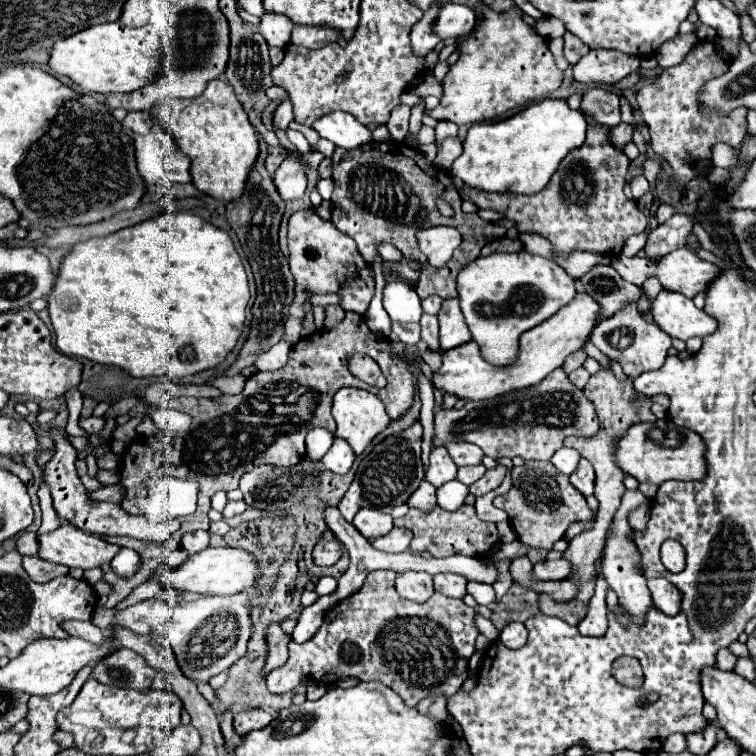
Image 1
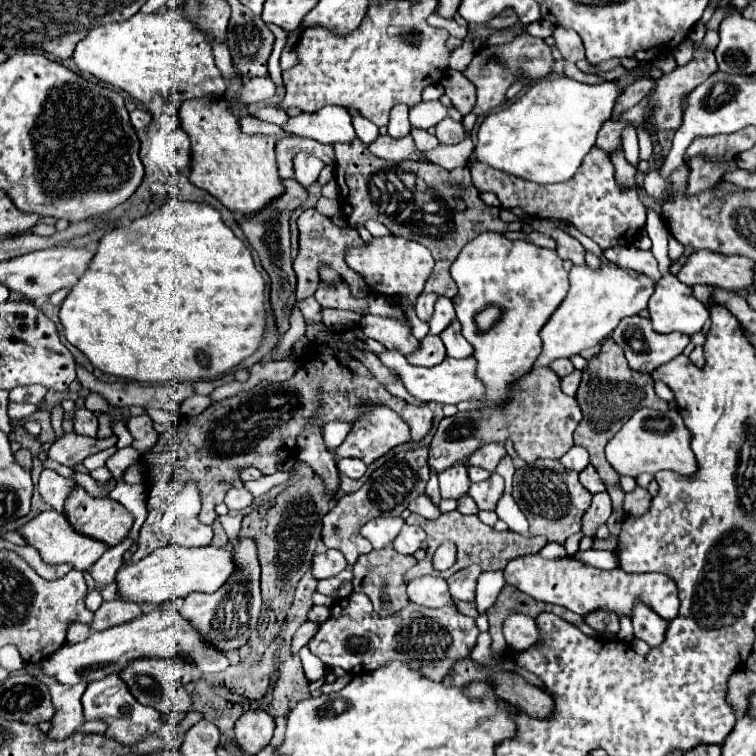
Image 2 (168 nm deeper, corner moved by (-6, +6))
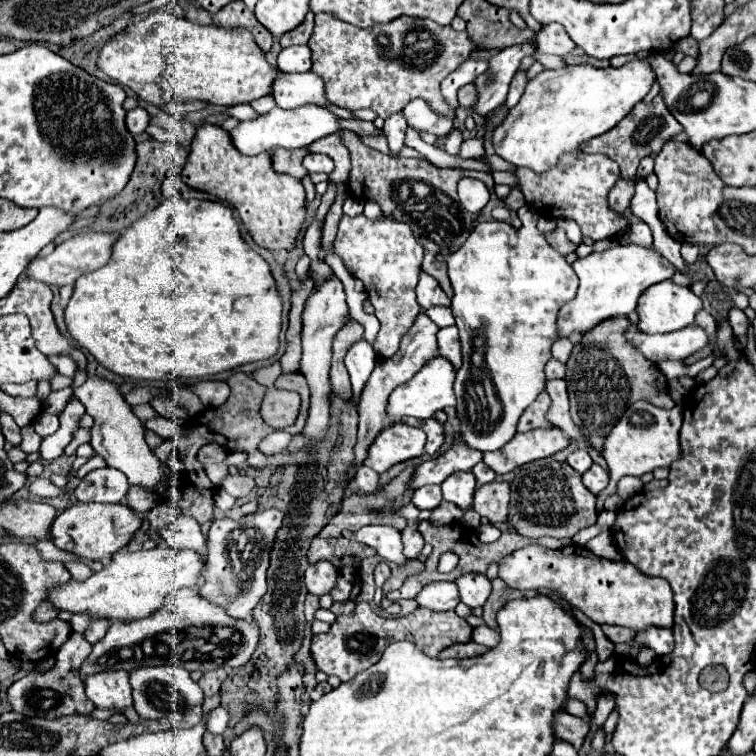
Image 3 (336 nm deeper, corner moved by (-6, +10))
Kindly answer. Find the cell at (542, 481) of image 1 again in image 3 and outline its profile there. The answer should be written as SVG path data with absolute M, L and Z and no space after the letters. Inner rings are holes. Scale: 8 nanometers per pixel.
M535 460L529 464L523 464L515 470L515 478L511 480L511 504L509 504L509 524L527 538L541 538L541 536L553 536L553 538L573 538L579 530L591 526L597 522L597 510L595 510L595 496L583 486L581 474L571 470L567 462L557 460Z

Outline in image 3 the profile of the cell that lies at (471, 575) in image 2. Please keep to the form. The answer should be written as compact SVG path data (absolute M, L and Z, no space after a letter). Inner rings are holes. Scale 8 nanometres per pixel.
M463 574L457 580L457 586L461 592L461 602L469 608L483 606L491 594L491 582L485 574Z

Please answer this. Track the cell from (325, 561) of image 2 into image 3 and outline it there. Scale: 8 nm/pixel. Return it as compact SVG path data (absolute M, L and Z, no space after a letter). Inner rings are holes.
M325 560L309 566L305 572L305 584L307 584L307 592L313 596L329 594L337 584L335 566L331 562L325 562Z

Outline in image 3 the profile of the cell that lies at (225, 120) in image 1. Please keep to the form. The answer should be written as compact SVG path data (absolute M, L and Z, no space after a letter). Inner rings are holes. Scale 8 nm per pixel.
M203 124L191 142L191 152L183 168L183 182L193 190L207 192L231 204L257 246L267 250L295 248L297 234L305 222L305 188L301 180L277 174L271 168L269 154L245 156L235 150L223 128Z

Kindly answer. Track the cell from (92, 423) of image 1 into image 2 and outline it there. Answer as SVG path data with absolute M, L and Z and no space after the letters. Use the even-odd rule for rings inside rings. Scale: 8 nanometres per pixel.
M81 408L75 412L73 416L73 424L75 424L75 432L77 434L83 434L83 436L97 436L97 430L99 430L99 424L97 424L97 418L91 410L87 408Z

